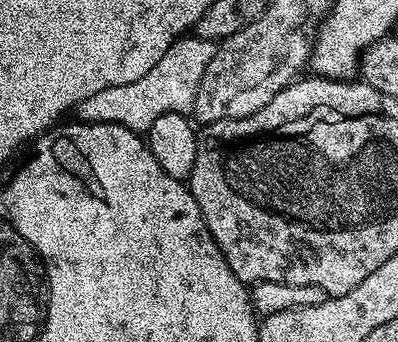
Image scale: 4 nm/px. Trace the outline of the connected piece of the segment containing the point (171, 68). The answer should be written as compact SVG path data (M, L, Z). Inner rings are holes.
M196 34L182 35L169 47L167 54L155 62L152 70L143 74L143 78L127 82L127 86L107 86L107 90L99 90L99 94L91 94L91 98L83 98L83 102L75 106L76 119L86 124L118 124L132 132L145 134L151 122L162 114L192 113L199 82L203 82L207 65L216 53L217 44L214 41L204 40Z

